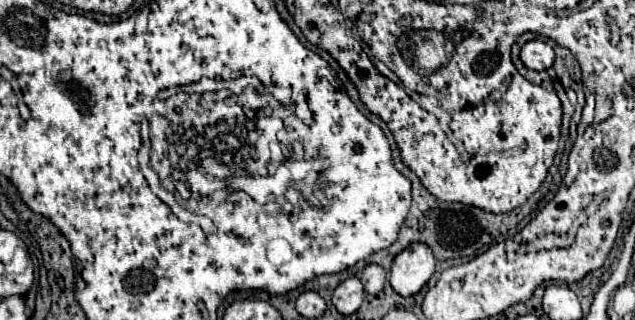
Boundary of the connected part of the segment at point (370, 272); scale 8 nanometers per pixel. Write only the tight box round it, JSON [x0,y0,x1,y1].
[361,263,387,293]

